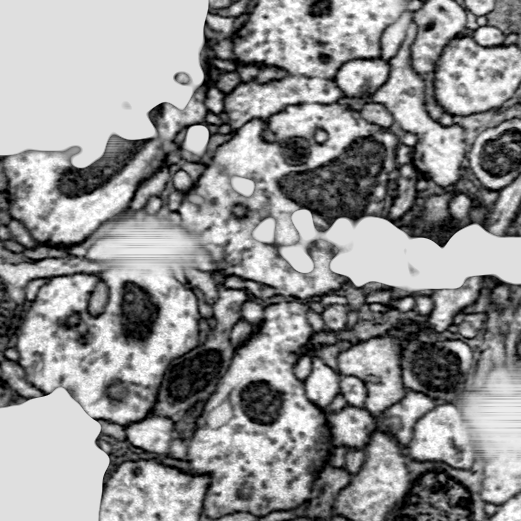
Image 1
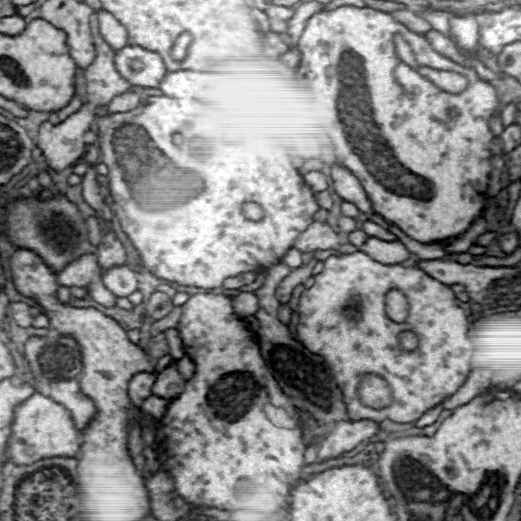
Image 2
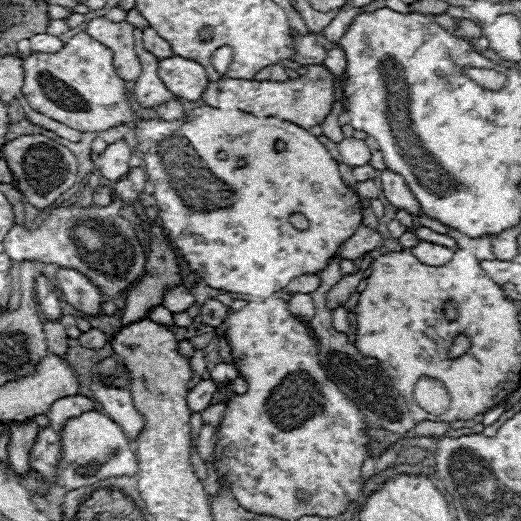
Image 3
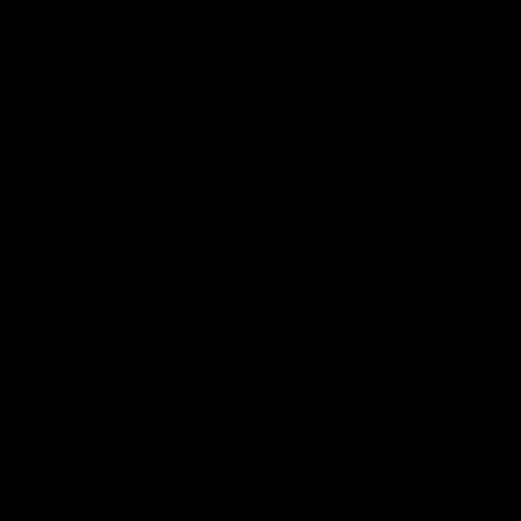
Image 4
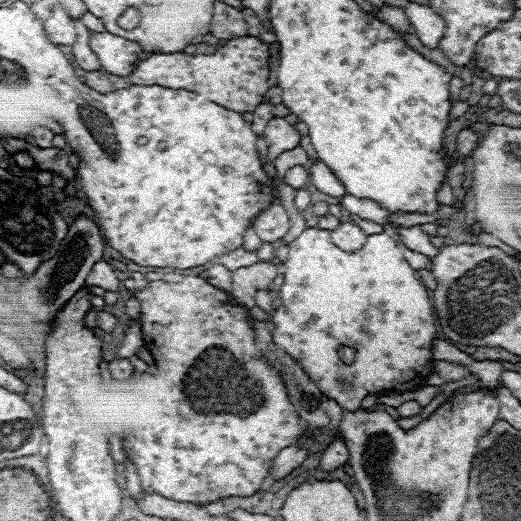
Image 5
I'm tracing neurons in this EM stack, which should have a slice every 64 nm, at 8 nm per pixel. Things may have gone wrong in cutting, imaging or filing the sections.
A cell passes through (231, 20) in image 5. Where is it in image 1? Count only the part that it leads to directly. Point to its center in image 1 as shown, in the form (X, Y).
(222, 50)

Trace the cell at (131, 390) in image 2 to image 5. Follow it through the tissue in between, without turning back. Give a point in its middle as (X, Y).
(122, 370)

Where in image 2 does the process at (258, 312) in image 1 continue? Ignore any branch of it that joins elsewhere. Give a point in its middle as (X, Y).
(247, 304)

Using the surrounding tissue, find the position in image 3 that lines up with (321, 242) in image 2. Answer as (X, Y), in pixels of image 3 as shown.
(371, 245)

